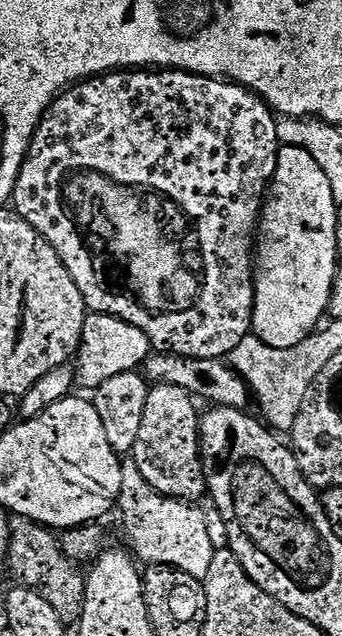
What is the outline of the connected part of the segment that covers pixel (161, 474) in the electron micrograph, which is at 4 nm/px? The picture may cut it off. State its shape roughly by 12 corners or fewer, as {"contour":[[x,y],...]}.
{"contour":[[156,385],[133,451],[152,490],[188,504],[205,494],[201,414]]}

